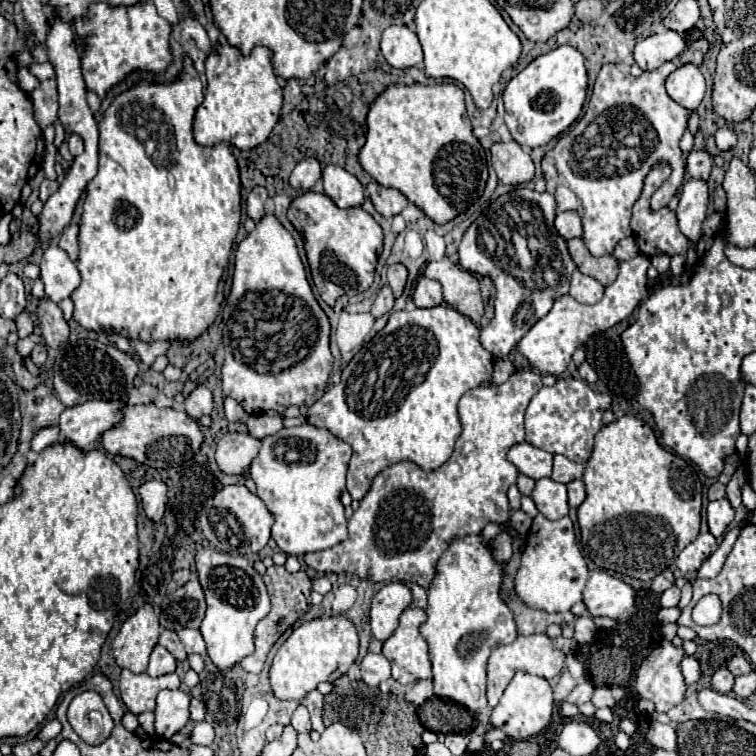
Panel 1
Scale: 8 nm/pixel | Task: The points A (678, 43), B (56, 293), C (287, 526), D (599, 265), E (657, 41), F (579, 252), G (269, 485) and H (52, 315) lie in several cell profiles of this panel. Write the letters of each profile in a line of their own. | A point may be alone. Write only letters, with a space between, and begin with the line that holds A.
A E
B
C G
D F
H

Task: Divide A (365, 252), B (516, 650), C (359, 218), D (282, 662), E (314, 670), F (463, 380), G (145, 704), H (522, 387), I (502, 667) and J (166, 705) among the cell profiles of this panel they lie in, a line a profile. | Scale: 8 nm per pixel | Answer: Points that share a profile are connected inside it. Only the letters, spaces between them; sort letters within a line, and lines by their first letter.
A C
B I
D E
F
G
H
J

